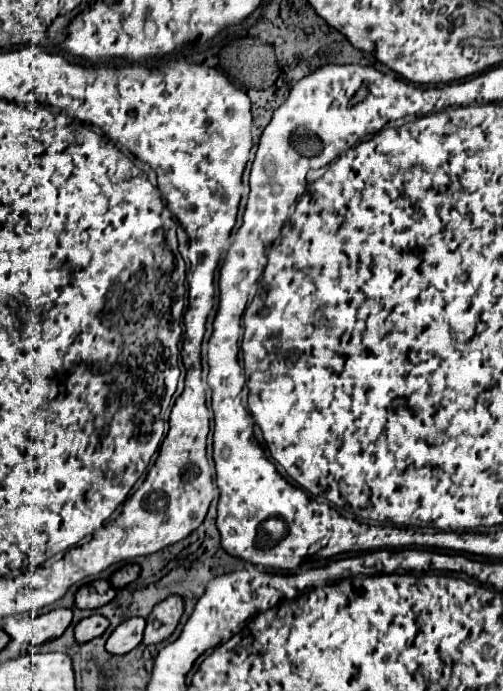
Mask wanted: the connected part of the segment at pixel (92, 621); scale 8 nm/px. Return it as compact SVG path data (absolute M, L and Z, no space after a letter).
M90 615L86 619L82 619L76 629L74 629L74 637L78 643L86 643L94 637L100 637L108 627L108 619L102 615Z

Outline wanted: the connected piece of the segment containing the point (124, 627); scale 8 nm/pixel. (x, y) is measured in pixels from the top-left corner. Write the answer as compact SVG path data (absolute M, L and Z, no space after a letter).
M132 617L132 619L126 619L124 623L120 623L106 641L108 653L124 655L124 653L132 651L142 641L144 625L146 625L146 619L142 619L142 617Z

